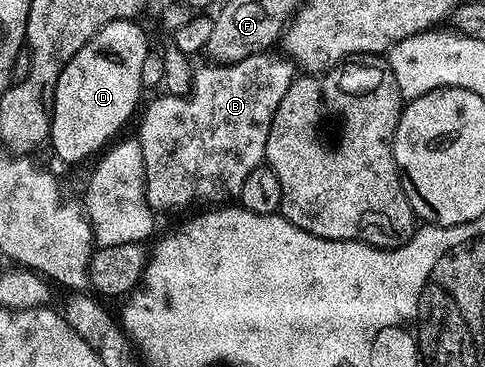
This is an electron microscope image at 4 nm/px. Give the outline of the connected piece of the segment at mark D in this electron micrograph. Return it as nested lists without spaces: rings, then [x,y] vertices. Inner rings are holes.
[[[125,20],[101,26],[100,31],[71,58],[66,68],[62,68],[62,76],[58,76],[58,88],[54,92],[50,135],[50,146],[56,149],[62,161],[84,162],[91,154],[99,155],[120,134],[119,130],[131,120],[132,113],[133,118],[137,113],[142,95],[142,60],[146,60],[150,53],[148,38],[138,23],[136,20]]]

